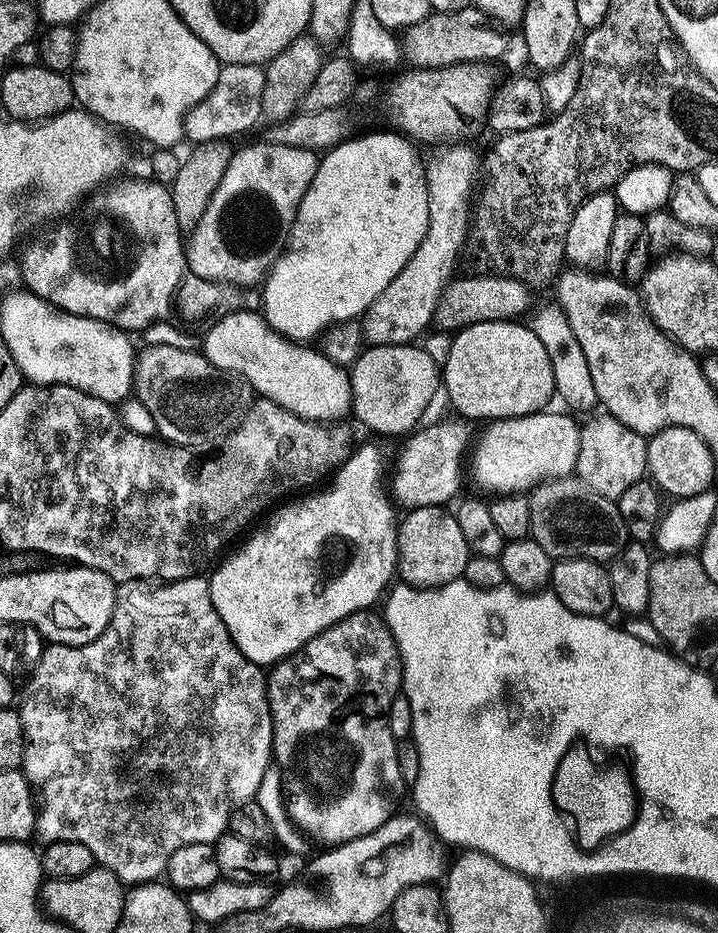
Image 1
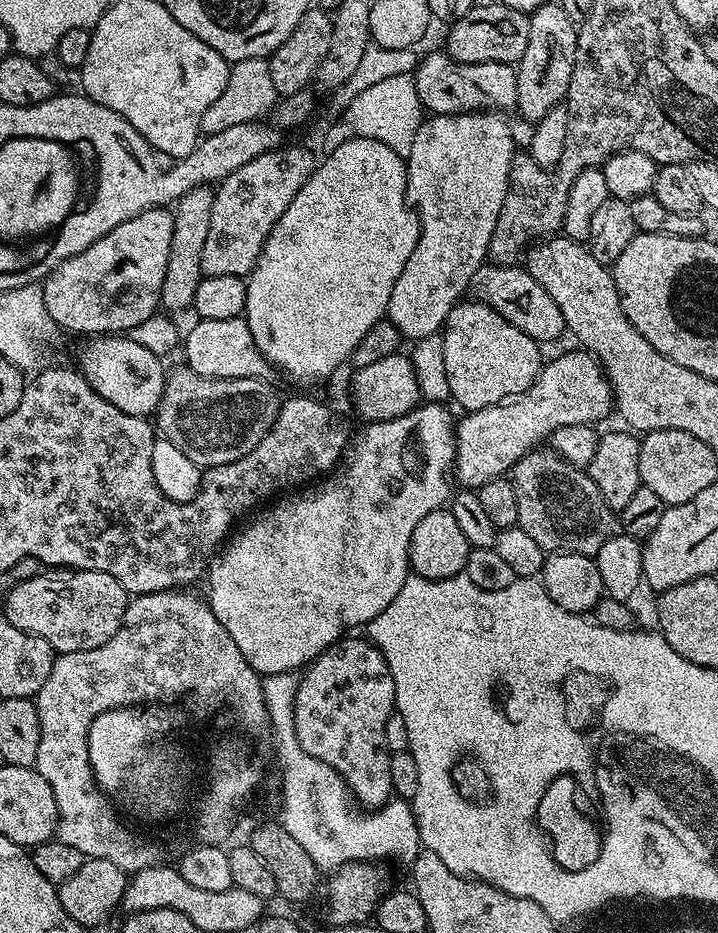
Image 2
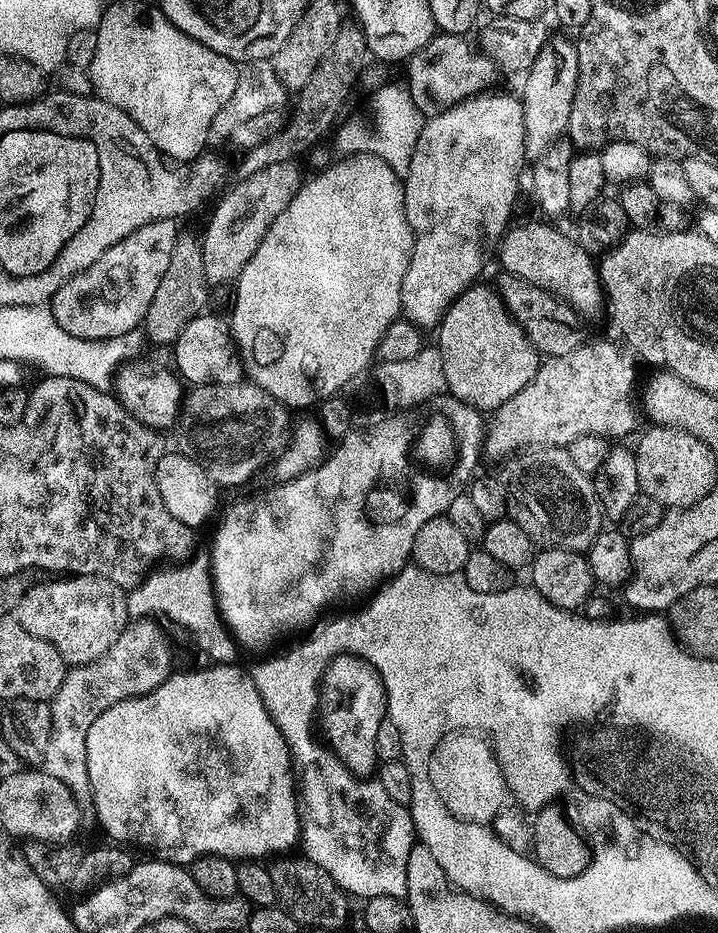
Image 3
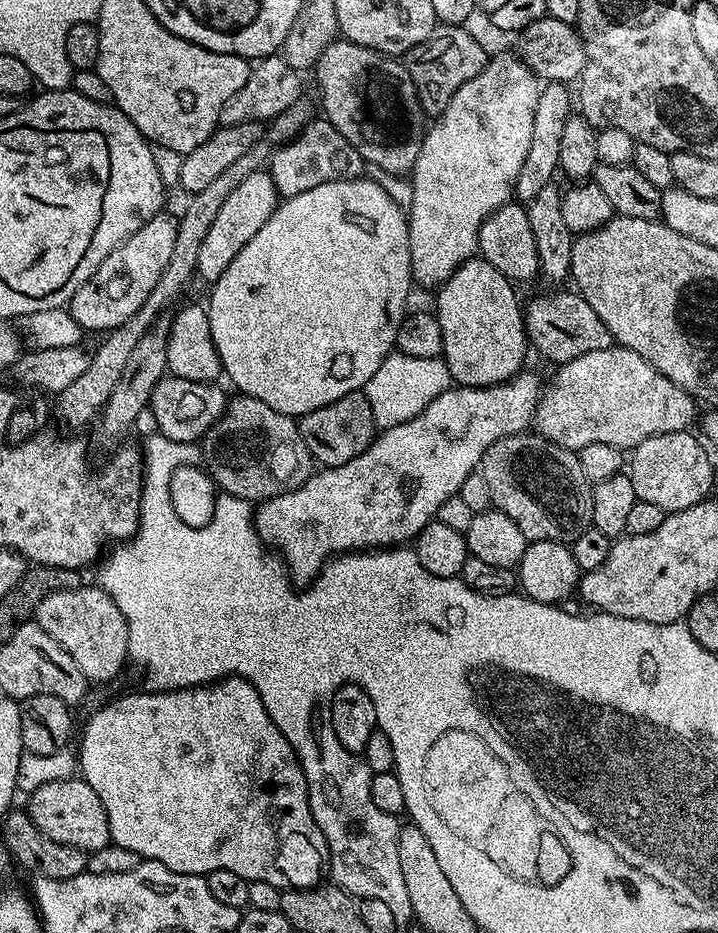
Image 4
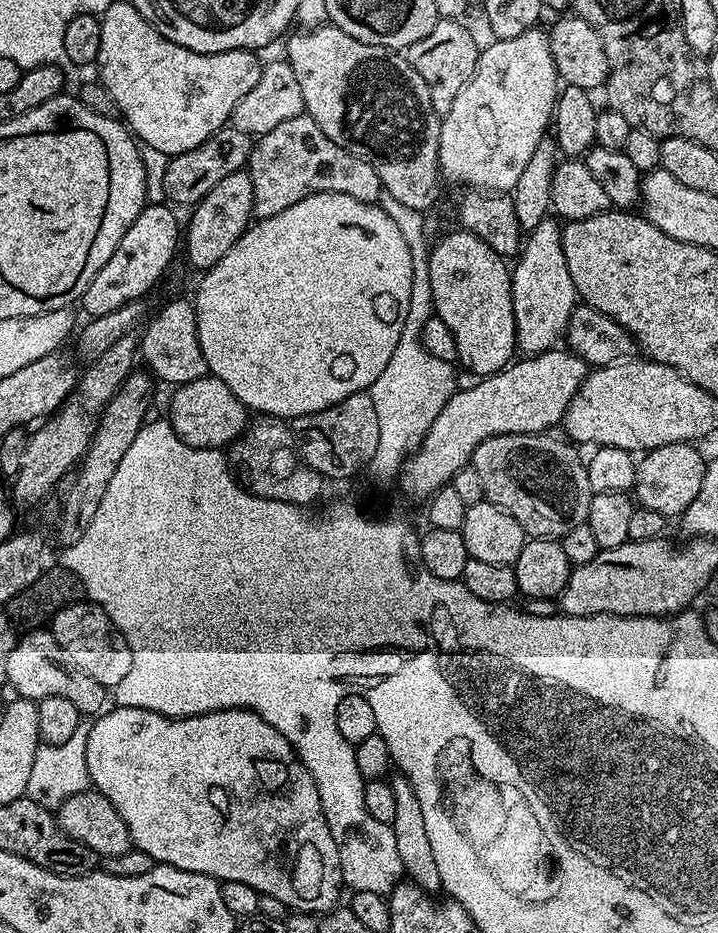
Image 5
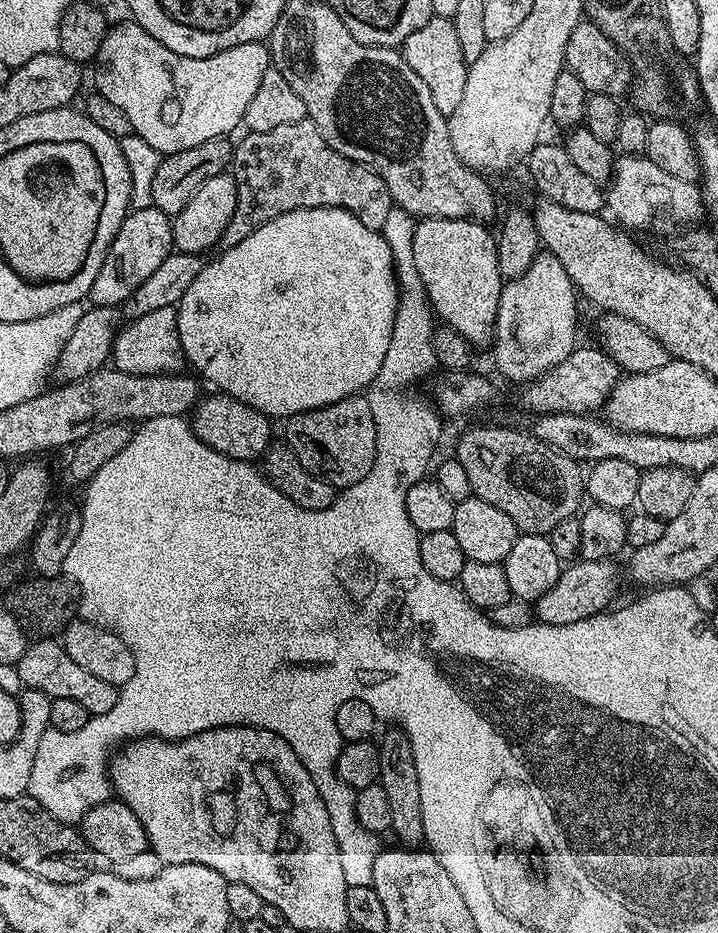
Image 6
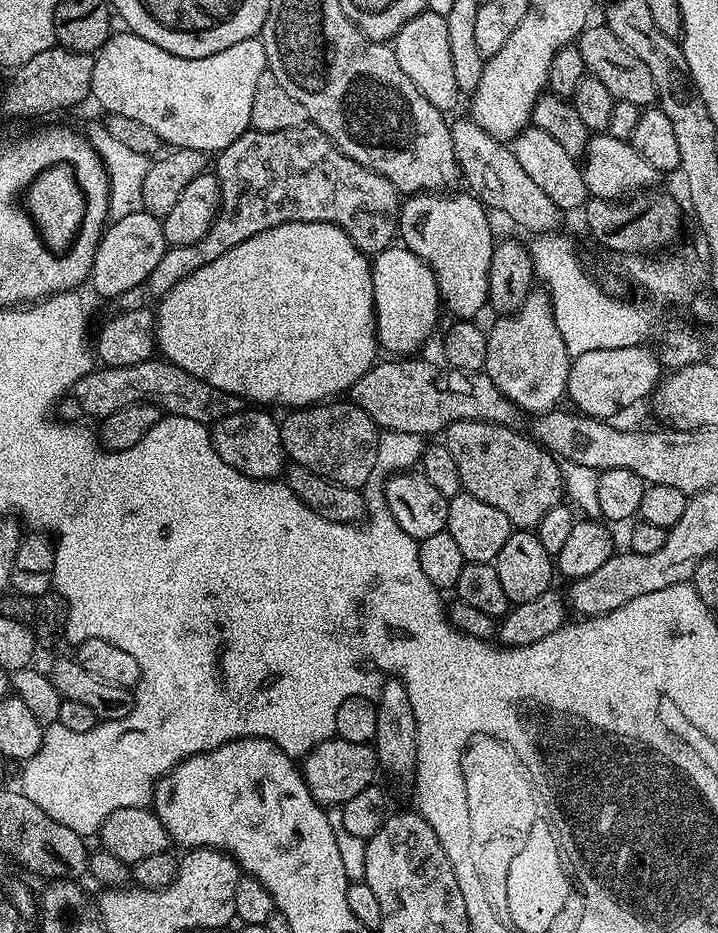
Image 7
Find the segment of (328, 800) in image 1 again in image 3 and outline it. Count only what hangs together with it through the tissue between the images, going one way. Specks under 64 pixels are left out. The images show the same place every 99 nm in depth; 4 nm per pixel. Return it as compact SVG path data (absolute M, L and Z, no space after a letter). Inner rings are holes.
M351 654L337 656L332 661L329 669L324 674L324 678L320 684L318 693L318 724L324 727L322 732L323 739L329 748L335 752L347 768L350 769L355 776L365 778L371 777L377 771L378 761L376 751L374 750L374 741L378 735L378 726L382 726L382 722L388 715L388 699L384 693L384 687L380 681L379 674L372 669L371 664L367 664L365 660L360 660Z

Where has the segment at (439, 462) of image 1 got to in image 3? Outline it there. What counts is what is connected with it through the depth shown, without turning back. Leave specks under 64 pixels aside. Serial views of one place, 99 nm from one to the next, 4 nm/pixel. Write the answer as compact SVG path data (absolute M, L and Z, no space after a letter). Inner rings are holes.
M596 340L593 344L592 341L585 342L578 346L578 350L570 350L570 354L547 357L534 378L530 378L530 382L526 382L526 386L522 386L522 390L518 390L514 398L495 409L496 418L487 427L483 451L487 455L489 452L492 456L507 458L513 452L529 446L558 448L587 436L613 438L612 436L628 436L632 431L635 433L636 400L632 395L636 392L637 361L619 343L616 344L611 344L608 340Z

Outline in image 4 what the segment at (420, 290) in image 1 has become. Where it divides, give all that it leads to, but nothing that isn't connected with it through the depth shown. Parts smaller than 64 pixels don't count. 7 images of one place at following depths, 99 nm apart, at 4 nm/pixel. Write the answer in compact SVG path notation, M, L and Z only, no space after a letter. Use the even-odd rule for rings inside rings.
M493 55L488 61L488 65L470 82L466 82L450 98L446 110L441 116L435 117L431 121L430 127L425 131L424 142L420 147L420 153L416 159L416 165L410 173L410 181L413 188L413 202L406 208L408 217L408 241L410 242L410 262L412 263L412 279L417 285L424 288L439 289L462 266L467 260L473 259L477 255L480 246L480 227L484 219L490 214L494 214L503 204L509 203L513 199L516 179L522 170L522 162L530 150L530 138L534 138L534 110L538 106L538 98L542 91L541 81L535 72L531 72L520 59L519 55L512 56L495 56Z

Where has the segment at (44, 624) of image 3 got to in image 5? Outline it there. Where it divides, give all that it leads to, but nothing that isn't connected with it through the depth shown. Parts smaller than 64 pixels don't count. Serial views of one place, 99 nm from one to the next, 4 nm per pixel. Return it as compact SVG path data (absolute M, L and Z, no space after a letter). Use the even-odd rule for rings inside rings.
M81 602L67 604L58 614L54 614L50 621L50 631L53 638L62 646L62 650L72 659L75 668L82 671L94 682L102 682L102 686L114 690L126 674L130 674L132 655L130 646L123 636L112 626L112 619L104 613L99 604Z

